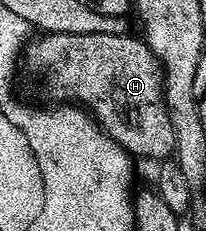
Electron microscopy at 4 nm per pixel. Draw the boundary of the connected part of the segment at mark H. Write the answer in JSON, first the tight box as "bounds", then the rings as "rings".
{"bounds":[23,32,176,161],"rings":[[[46,32],[30,39],[23,49],[23,68],[54,96],[57,102],[76,101],[88,110],[112,140],[118,140],[134,157],[150,156],[160,161],[176,149],[175,130],[165,105],[165,77],[157,55],[133,34],[59,34]]]}

